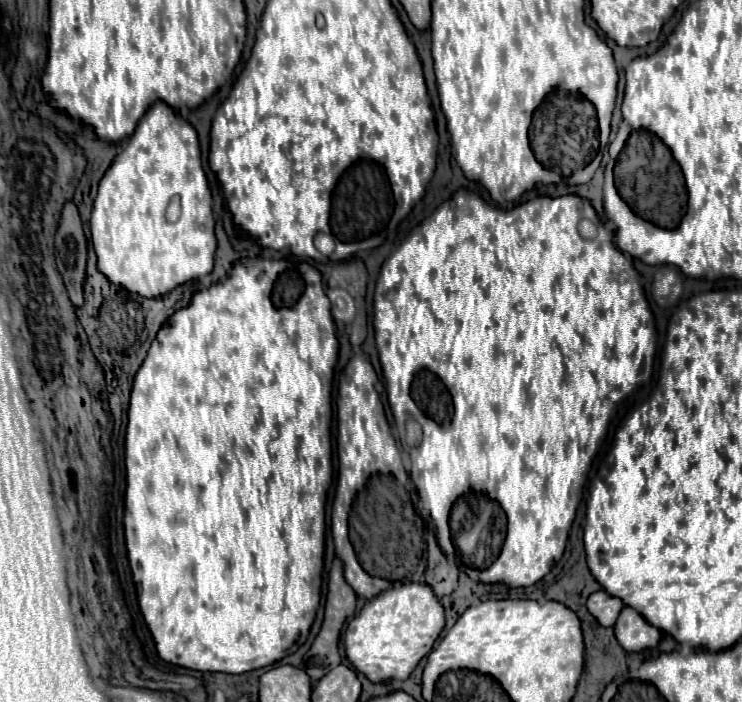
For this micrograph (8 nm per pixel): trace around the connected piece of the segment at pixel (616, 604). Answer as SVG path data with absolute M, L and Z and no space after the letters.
M597 591L587 599L587 609L595 615L601 627L613 627L623 609L623 601L607 595L605 591Z

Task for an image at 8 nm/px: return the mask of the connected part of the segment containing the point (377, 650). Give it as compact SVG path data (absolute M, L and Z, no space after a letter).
M403 583L371 599L361 613L347 625L345 653L351 665L371 683L389 679L407 679L417 663L431 651L435 639L445 627L445 615L439 599L429 585Z

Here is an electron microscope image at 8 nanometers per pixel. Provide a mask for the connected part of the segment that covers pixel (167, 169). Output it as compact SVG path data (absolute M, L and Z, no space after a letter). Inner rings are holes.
M157 101L149 107L123 151L115 157L103 175L89 223L99 271L111 283L127 287L131 293L149 299L161 299L175 287L211 273L217 239L213 231L215 223L211 211L211 191L201 167L197 133L163 101ZM175 195L181 199L181 215L177 223L169 223L165 219L165 209Z

